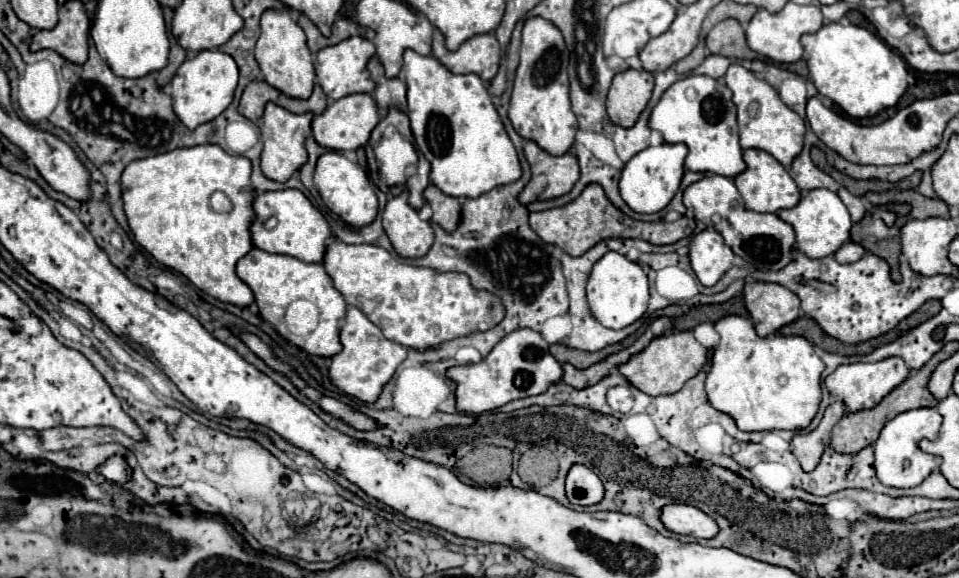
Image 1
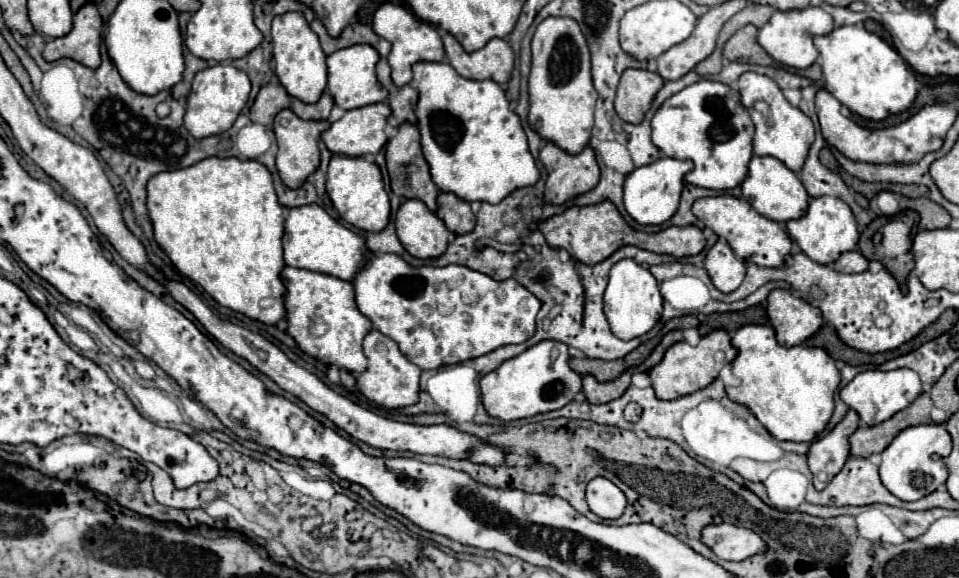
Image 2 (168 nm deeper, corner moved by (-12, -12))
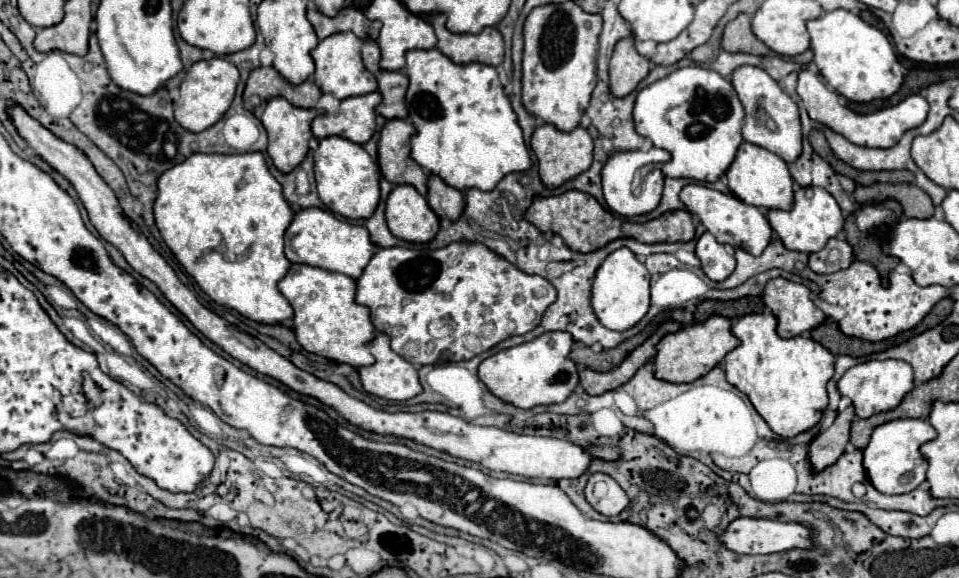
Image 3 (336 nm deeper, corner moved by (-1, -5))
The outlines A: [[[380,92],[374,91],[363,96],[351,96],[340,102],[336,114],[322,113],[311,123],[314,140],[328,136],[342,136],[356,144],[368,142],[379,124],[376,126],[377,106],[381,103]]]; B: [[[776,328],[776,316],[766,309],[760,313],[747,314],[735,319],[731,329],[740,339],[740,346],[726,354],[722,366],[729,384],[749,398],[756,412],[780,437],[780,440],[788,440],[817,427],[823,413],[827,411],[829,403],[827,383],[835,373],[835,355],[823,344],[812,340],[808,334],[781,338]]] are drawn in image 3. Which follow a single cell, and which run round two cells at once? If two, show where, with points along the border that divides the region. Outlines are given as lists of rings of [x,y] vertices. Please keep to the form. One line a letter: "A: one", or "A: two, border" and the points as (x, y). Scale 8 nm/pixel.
A: one
B: one

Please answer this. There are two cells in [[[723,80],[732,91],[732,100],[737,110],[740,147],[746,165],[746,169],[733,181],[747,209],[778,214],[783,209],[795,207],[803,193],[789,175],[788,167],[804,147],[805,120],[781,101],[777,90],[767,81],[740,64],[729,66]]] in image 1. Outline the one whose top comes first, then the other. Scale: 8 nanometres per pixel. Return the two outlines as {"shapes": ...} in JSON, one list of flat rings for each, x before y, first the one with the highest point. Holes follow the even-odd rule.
{"shapes":[[[740,64,729,66,723,80,726,87,732,91,732,100,736,106,740,147,743,150,767,151,783,167,790,167,791,162,804,147,805,120,799,117,793,108,781,101,777,90,771,87,767,81]],[[761,149,743,150,743,161,746,169,739,173,733,181,743,201,750,211,759,213,776,213,783,209,791,209,799,203,803,193,800,192,799,186,789,175,788,168,783,167,773,155]]]}

